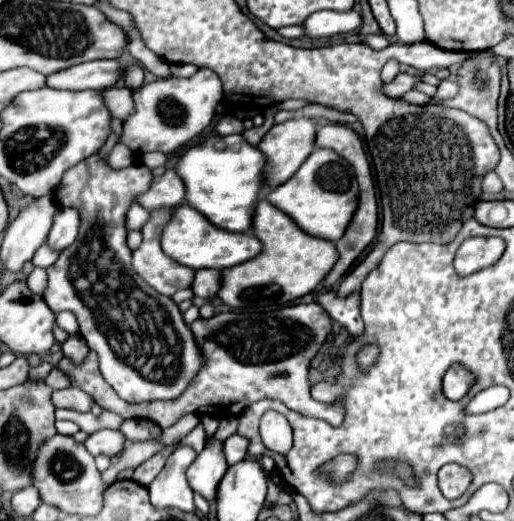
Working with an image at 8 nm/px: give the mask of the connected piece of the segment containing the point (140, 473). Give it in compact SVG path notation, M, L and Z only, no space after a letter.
M167 448L167 450L163 450L163 452L159 452L157 456L153 456L153 458L149 458L147 462L143 462L141 466L137 466L135 468L135 472L133 472L133 480L135 482L139 482L139 484L143 484L143 486L147 486L159 472L161 472L161 468L163 468L163 462L167 460L167 456L171 454L173 450L171 448Z

